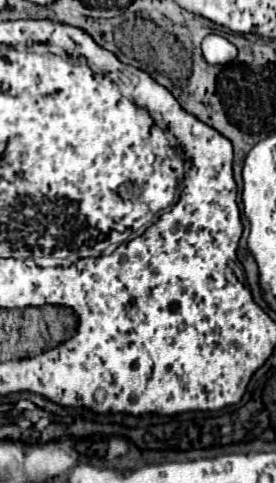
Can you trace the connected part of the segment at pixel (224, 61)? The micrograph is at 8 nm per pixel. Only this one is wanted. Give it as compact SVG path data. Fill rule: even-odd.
M208 35L202 41L202 55L210 65L228 65L238 57L238 49L220 35Z

